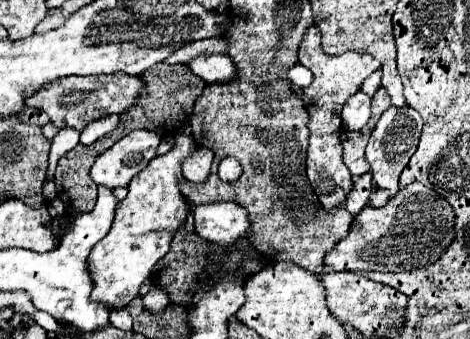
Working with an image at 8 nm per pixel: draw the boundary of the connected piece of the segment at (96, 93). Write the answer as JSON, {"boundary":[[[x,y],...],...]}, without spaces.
{"boundary":[[[110,73],[110,75],[90,75],[90,77],[62,77],[60,81],[54,81],[52,85],[40,87],[32,97],[28,97],[24,103],[28,107],[42,109],[50,115],[52,123],[58,127],[74,127],[82,131],[90,121],[102,119],[110,113],[124,113],[128,111],[136,101],[138,93],[144,89],[144,83],[140,77],[132,77],[126,73]]]}

